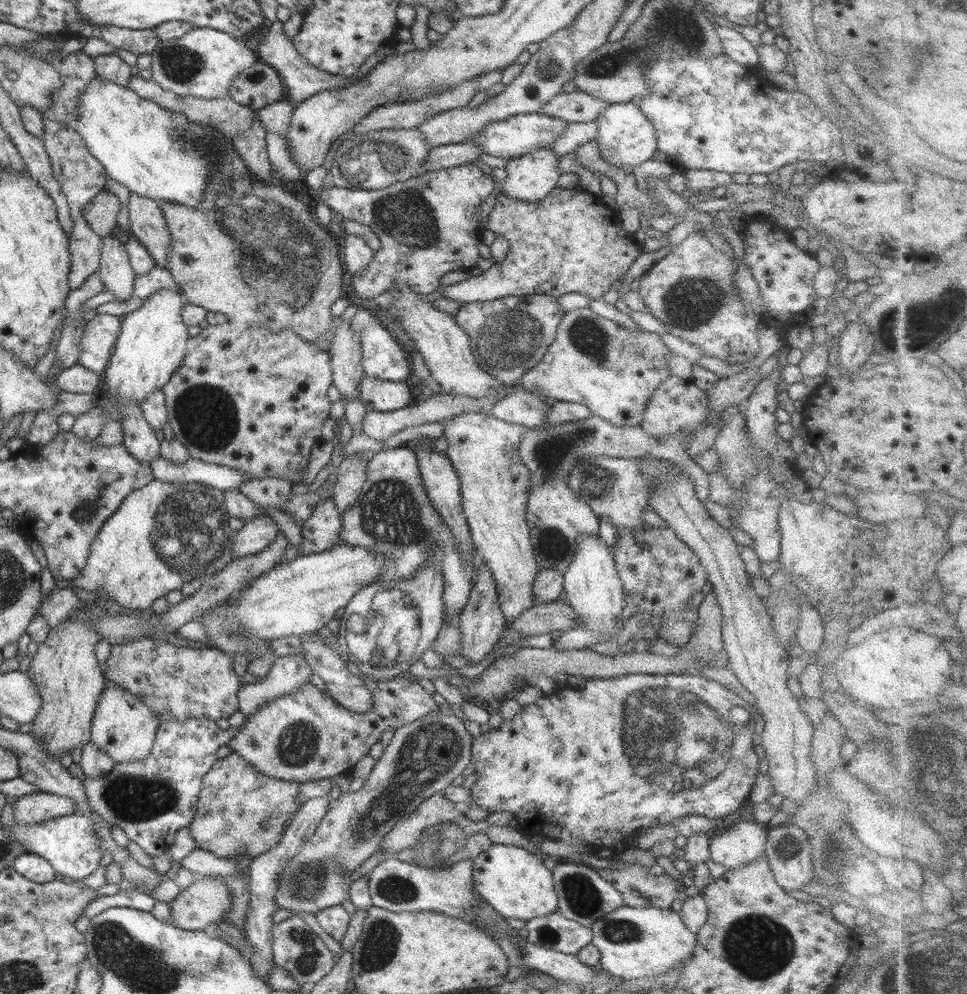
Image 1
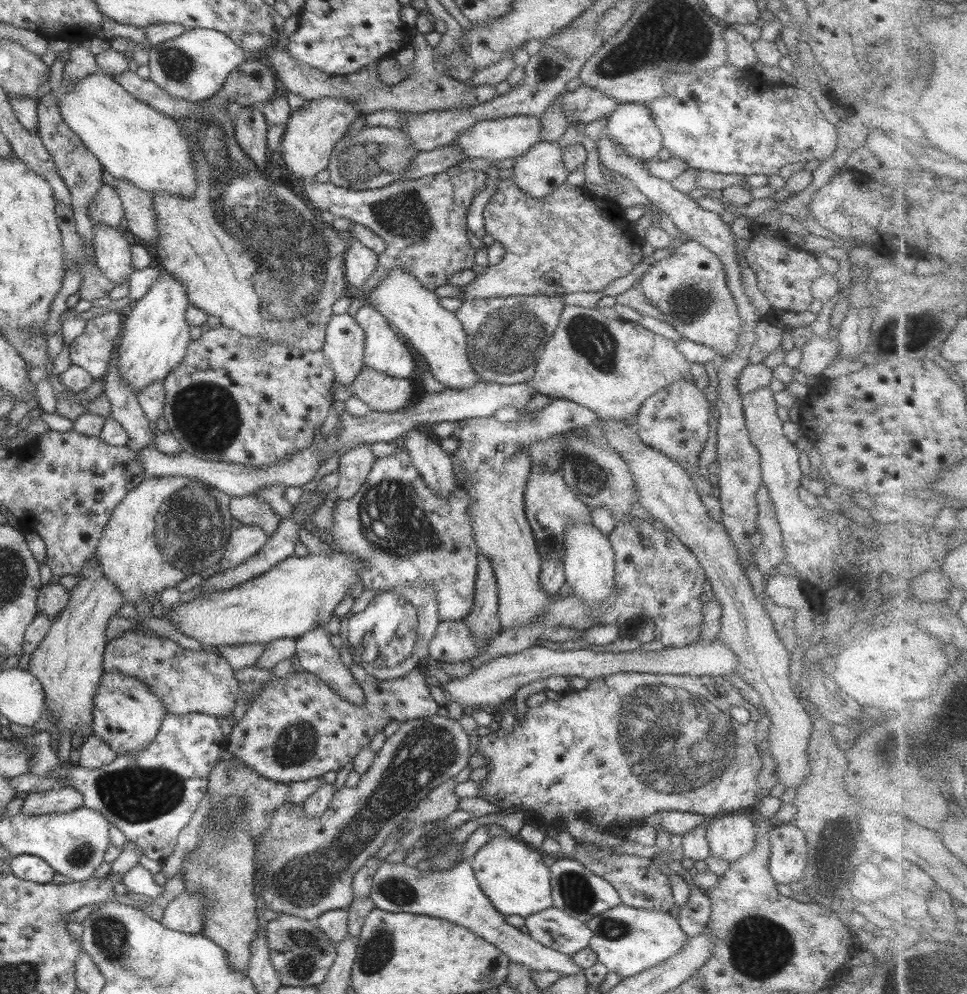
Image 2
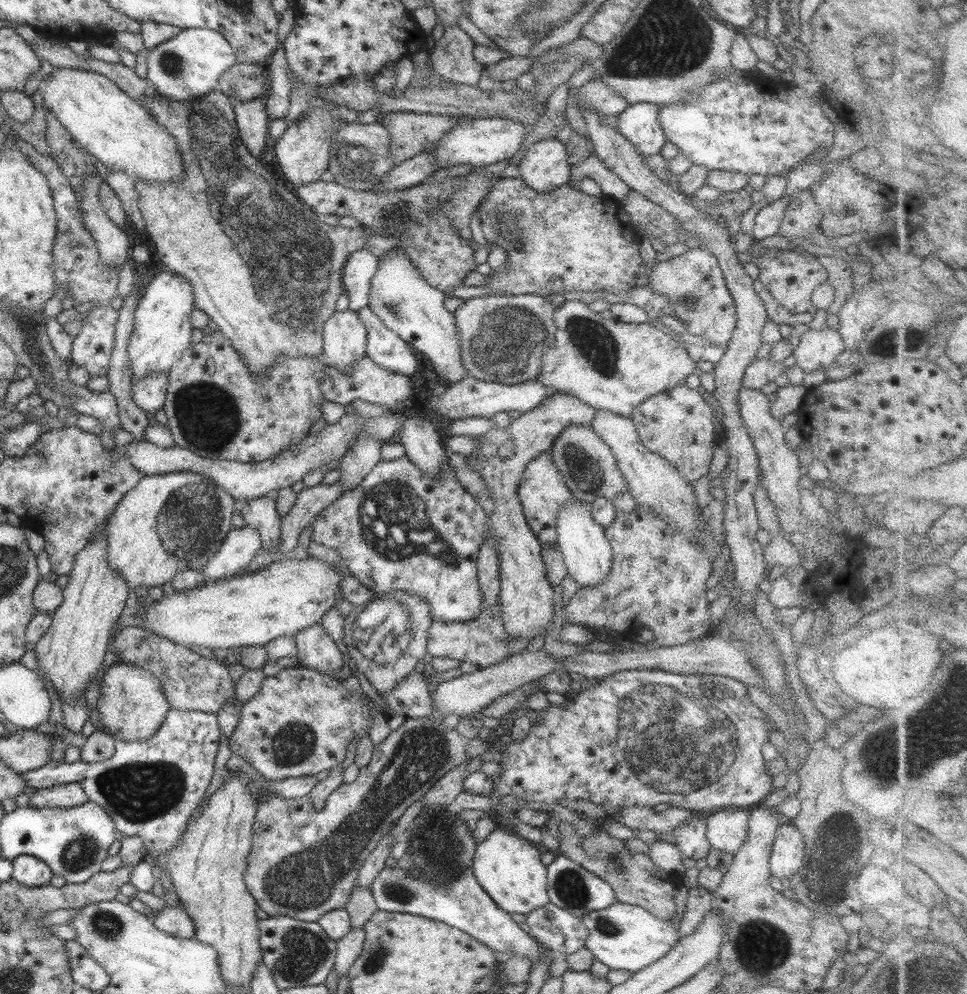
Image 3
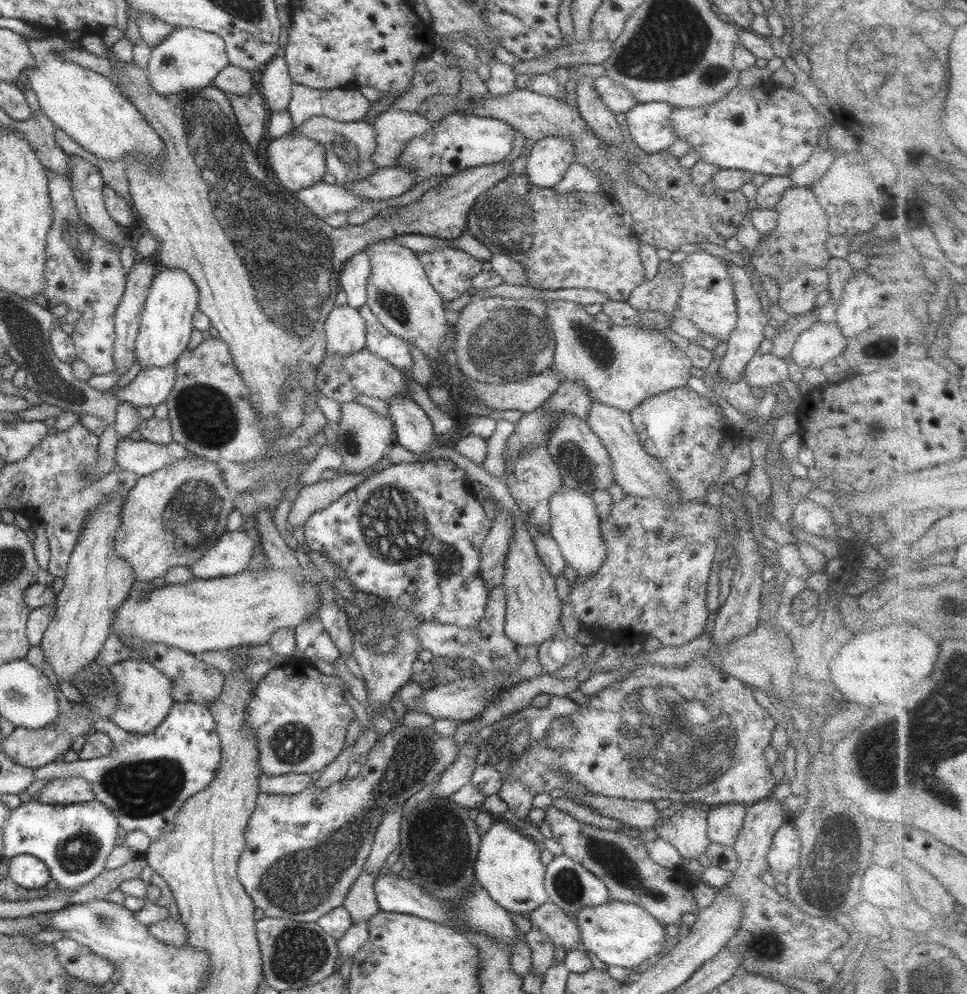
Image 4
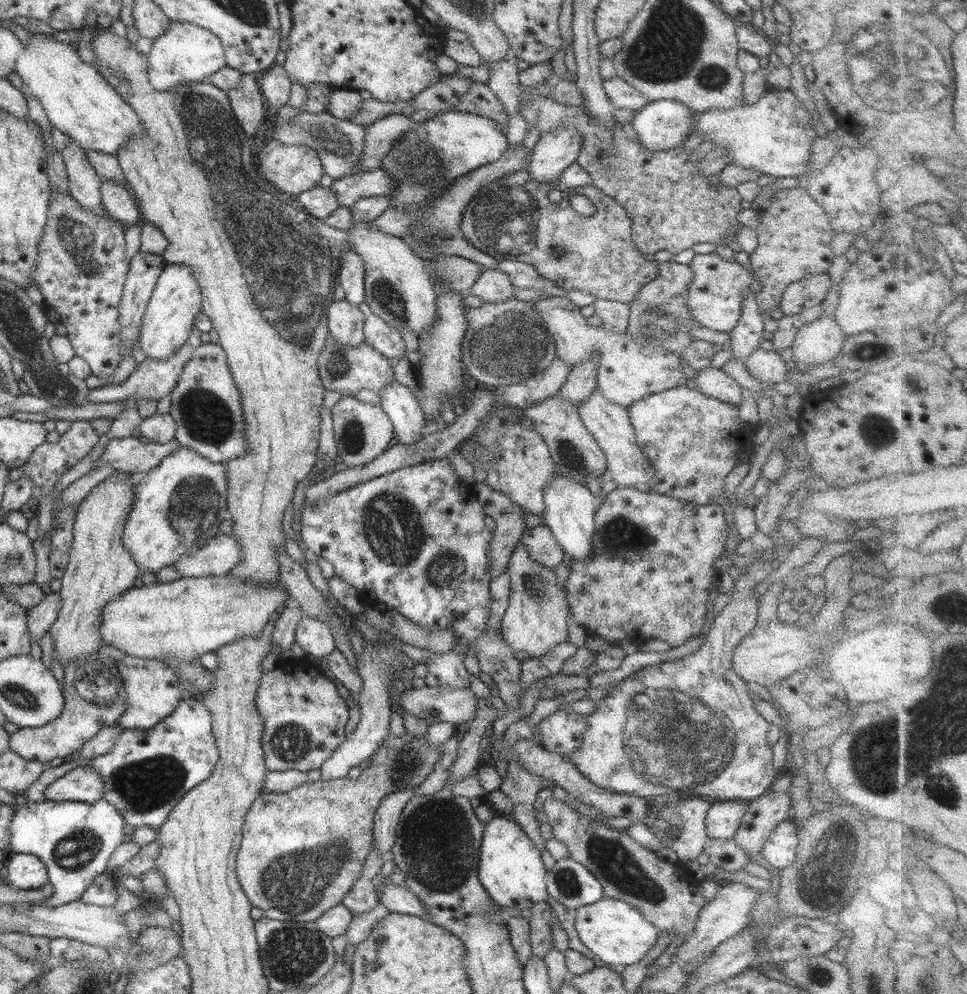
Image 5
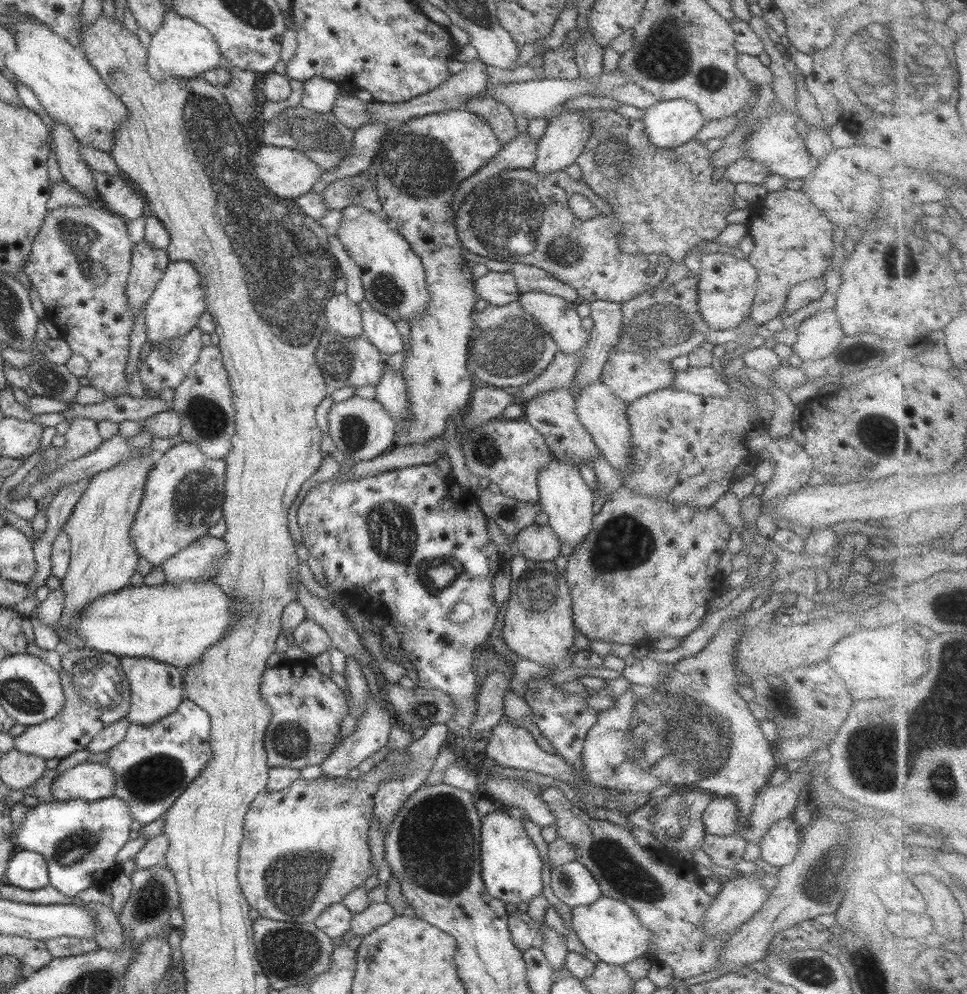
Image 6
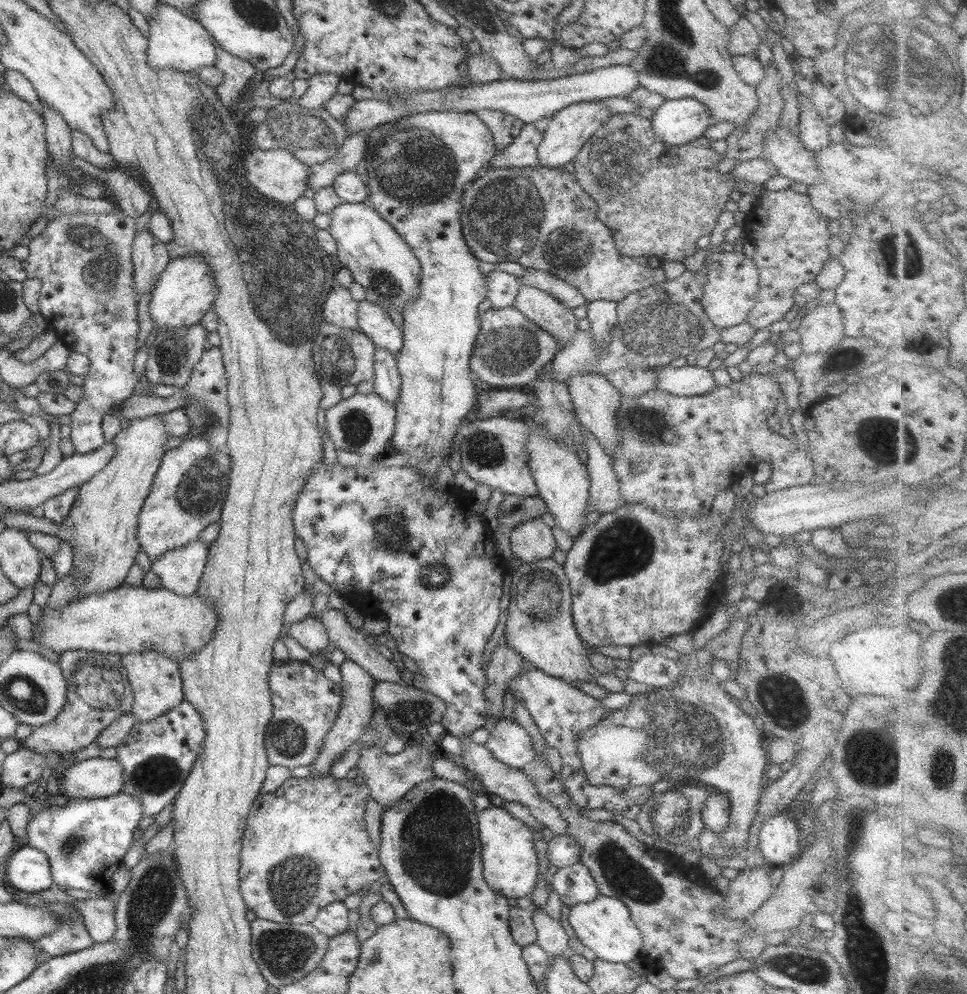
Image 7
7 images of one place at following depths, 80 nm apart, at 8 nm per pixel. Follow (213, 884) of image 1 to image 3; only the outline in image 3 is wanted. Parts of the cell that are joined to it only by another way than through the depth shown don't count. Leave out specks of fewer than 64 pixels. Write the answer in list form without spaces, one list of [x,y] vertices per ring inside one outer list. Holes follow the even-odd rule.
[[[180,900],[177,905],[177,908],[163,908],[152,920],[152,925],[158,931],[162,931],[172,937],[192,939],[196,934],[194,923],[188,917],[188,913],[182,907]]]

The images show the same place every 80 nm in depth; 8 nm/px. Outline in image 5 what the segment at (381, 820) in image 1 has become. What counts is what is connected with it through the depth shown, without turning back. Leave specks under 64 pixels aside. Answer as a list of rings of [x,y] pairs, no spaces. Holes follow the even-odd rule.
[[[407,731],[402,737],[388,736],[371,756],[372,763],[355,779],[306,781],[283,793],[262,790],[245,814],[243,839],[237,854],[237,879],[244,895],[271,920],[315,922],[324,912],[343,902],[361,877],[373,844],[373,818],[380,799],[405,788],[417,788],[440,759],[441,746],[430,746],[422,732]]]

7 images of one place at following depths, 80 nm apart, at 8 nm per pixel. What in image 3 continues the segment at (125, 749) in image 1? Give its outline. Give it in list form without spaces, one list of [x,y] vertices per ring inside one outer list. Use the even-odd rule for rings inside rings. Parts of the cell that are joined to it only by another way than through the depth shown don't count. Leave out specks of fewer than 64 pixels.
[[[114,663],[105,672],[104,685],[100,687],[100,699],[97,709],[103,727],[114,740],[145,741],[162,726],[168,711],[171,709],[164,696],[163,682],[152,671],[128,663]]]

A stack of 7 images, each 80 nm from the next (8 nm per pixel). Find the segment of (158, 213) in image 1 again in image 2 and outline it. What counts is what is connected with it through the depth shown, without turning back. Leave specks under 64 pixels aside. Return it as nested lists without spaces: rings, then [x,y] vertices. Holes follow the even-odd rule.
[[[116,179],[115,189],[125,211],[124,231],[135,242],[156,242],[157,245],[156,213],[152,211],[151,194],[124,179]]]

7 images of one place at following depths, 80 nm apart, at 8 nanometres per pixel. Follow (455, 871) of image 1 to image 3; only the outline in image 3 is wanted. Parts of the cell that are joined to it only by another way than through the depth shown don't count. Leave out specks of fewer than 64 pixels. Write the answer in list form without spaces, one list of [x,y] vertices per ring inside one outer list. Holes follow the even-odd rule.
[[[399,867],[384,868],[372,881],[372,896],[379,910],[412,914],[429,920],[436,920],[452,926],[473,937],[480,944],[488,946],[492,951],[524,956],[530,962],[550,960],[552,964],[553,952],[546,951],[528,933],[512,920],[508,912],[500,909],[492,898],[483,890],[470,868],[464,871],[450,885],[432,885],[422,878],[413,878],[406,870]]]

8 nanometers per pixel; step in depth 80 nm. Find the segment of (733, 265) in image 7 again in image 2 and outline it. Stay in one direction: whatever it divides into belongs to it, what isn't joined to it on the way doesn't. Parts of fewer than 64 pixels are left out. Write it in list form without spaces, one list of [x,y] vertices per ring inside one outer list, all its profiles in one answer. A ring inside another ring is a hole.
[[[689,239],[668,258],[649,266],[639,283],[640,290],[652,305],[663,312],[667,323],[684,339],[709,346],[721,354],[721,359],[735,352],[743,319],[727,287],[726,273],[720,259],[697,240]]]

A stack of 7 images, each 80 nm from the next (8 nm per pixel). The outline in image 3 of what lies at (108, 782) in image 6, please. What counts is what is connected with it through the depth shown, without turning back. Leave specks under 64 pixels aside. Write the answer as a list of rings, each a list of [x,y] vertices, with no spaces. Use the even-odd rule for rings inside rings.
[[[71,782],[34,791],[34,793],[30,794],[29,806],[68,808],[88,801],[89,798],[84,787],[79,782]]]

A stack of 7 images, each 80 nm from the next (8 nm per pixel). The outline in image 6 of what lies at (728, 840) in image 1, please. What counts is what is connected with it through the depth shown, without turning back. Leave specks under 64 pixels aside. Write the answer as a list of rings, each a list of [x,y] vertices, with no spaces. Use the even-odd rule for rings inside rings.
[[[714,796],[703,812],[705,831],[718,836],[736,834],[742,809],[744,808],[736,799]]]

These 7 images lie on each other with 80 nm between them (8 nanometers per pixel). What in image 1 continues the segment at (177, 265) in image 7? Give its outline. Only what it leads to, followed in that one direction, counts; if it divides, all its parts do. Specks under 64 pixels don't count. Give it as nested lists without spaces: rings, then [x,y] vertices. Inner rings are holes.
[[[159,288],[153,292],[140,307],[130,314],[123,316],[121,329],[109,366],[102,375],[102,404],[112,401],[114,407],[109,406],[110,418],[122,424],[122,415],[118,411],[118,403],[132,401],[136,406],[148,393],[162,388],[174,371],[181,365],[187,353],[187,342],[191,337],[188,325],[183,322],[182,311],[186,305],[182,291]]]

